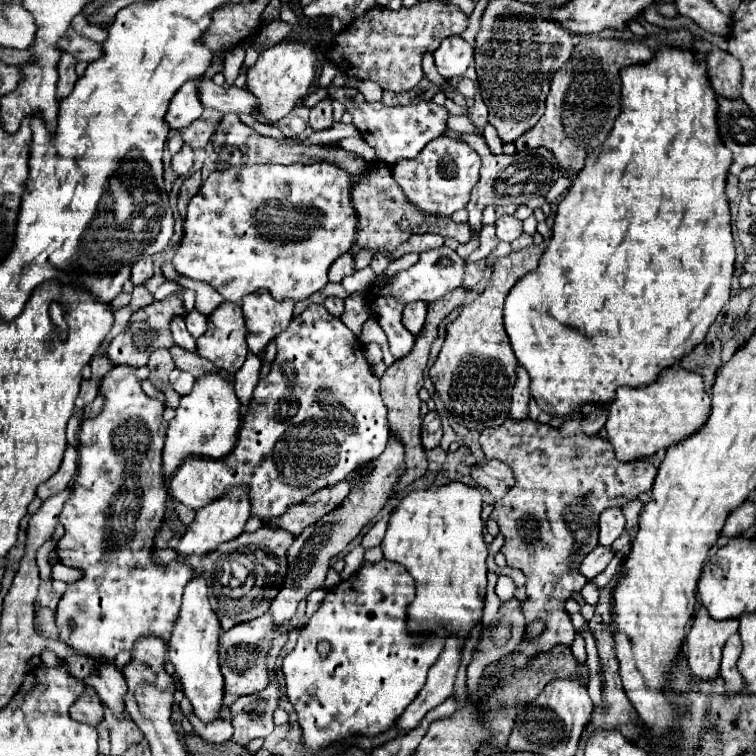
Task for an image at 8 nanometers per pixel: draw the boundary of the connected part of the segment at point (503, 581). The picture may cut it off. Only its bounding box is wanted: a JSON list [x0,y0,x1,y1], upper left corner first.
[496,576,516,604]

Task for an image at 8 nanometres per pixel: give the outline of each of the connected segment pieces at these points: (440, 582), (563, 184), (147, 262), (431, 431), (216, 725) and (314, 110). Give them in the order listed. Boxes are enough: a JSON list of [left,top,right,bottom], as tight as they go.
[[380,482,488,638],[546,176,572,202],[132,256,154,284],[422,412,442,450],[190,714,232,744],[308,100,334,132]]

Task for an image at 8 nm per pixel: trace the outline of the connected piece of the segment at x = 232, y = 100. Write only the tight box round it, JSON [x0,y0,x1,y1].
[200,80,258,116]

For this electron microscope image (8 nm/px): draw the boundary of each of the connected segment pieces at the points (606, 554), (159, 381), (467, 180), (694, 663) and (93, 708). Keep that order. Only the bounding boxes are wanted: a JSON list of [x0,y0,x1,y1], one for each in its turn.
[[580,544,614,578],[148,350,178,408],[392,136,480,216],[686,606,738,678],[70,688,104,726]]

